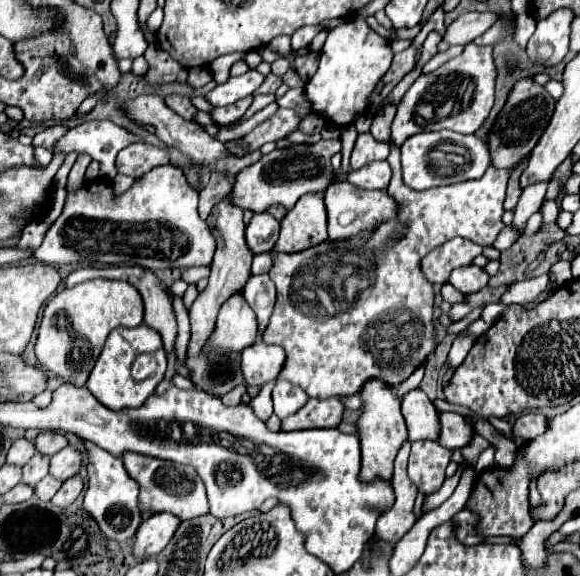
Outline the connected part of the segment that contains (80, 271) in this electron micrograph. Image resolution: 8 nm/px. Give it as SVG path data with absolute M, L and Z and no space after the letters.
M83 266L83 268L77 268L73 270L67 278L65 278L65 286L67 288L73 288L75 284L79 282L87 282L87 280L93 280L93 278L107 278L107 280L123 280L123 282L129 282L133 284L141 298L143 298L143 304L145 304L145 324L151 326L153 330L159 332L159 336L163 338L163 346L165 350L173 350L175 346L175 338L177 338L177 322L175 322L175 312L173 312L173 306L171 306L171 300L167 298L167 294L163 292L161 288L161 282L159 278L147 270L147 268L141 268L141 266L103 266L103 268L95 268L95 266Z

